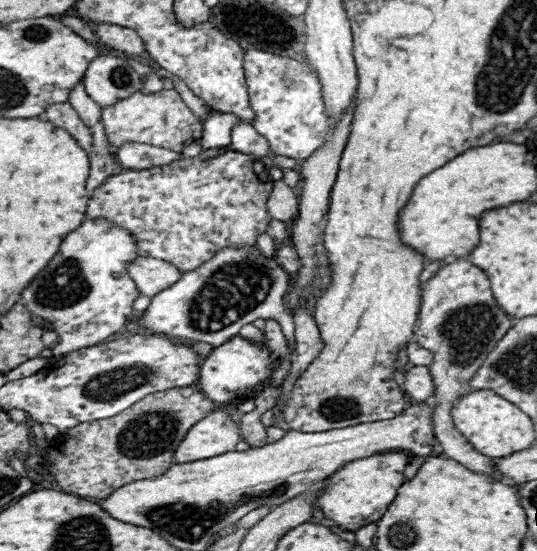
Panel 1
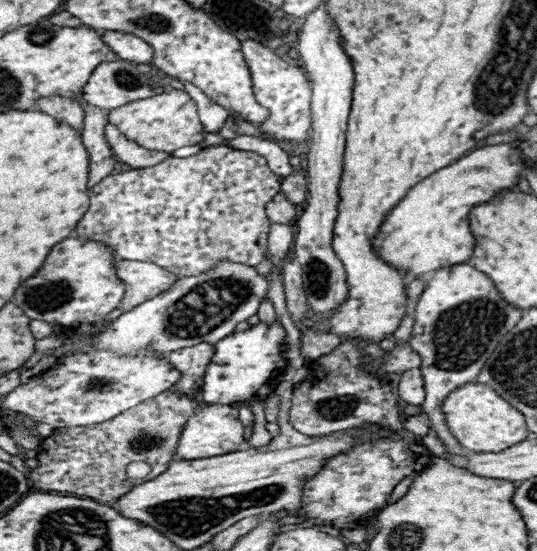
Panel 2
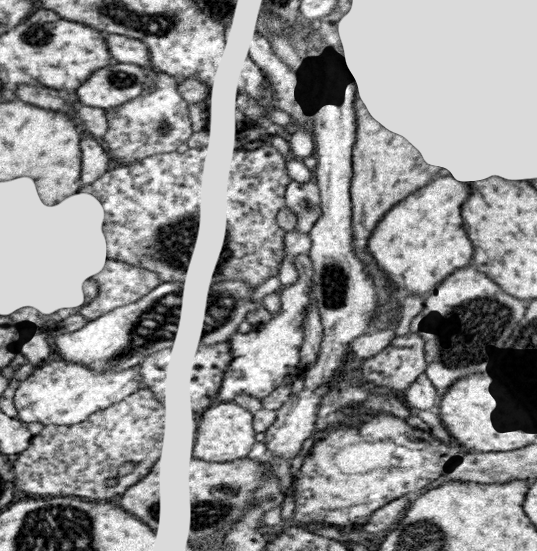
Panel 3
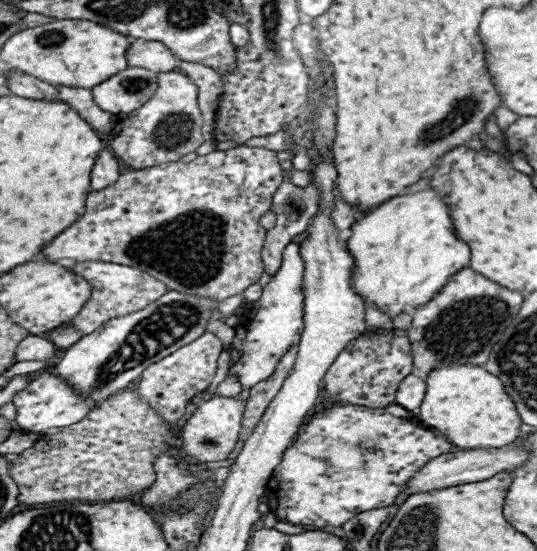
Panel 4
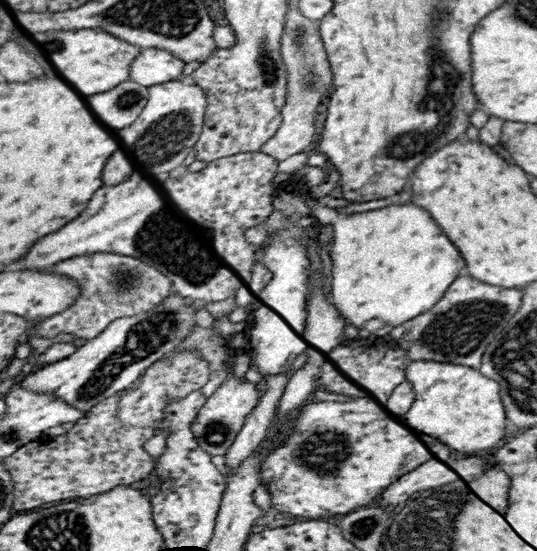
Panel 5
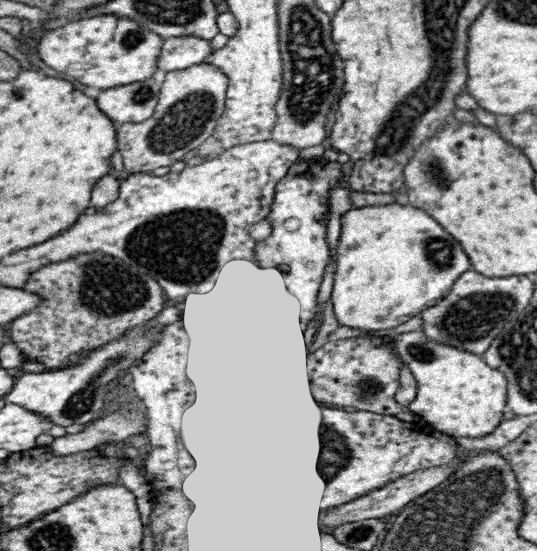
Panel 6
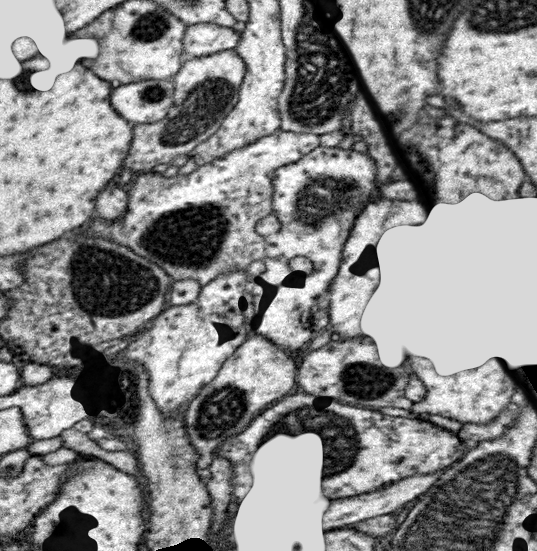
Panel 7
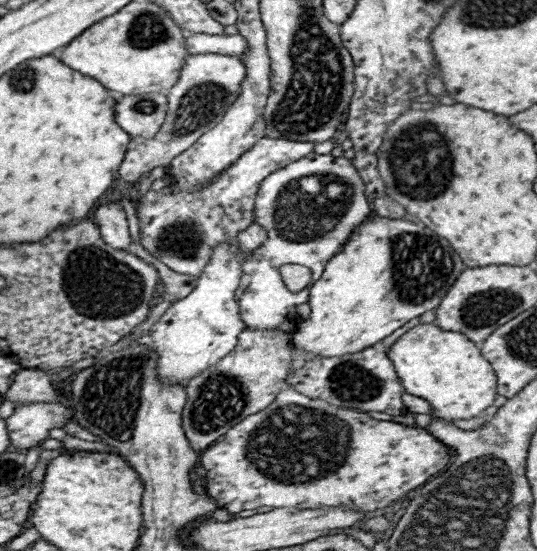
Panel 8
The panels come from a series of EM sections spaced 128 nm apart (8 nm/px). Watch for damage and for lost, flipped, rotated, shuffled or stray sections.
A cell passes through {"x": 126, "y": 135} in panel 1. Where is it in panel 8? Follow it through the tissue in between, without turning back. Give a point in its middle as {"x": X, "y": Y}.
{"x": 209, "y": 84}

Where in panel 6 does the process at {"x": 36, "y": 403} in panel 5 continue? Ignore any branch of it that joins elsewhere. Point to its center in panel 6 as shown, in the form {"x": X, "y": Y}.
{"x": 13, "y": 427}

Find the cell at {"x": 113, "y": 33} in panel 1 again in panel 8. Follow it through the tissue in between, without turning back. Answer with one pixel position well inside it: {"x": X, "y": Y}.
{"x": 233, "y": 45}

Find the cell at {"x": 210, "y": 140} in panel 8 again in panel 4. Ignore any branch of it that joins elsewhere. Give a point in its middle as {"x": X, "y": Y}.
{"x": 271, "y": 84}

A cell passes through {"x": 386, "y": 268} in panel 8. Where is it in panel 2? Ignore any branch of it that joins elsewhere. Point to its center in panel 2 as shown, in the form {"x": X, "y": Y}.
{"x": 430, "y": 229}

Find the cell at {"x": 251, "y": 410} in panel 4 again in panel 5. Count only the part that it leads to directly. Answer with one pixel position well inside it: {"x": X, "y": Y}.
{"x": 253, "y": 433}

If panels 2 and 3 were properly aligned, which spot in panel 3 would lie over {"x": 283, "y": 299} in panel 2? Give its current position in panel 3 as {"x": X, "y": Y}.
{"x": 298, "y": 302}

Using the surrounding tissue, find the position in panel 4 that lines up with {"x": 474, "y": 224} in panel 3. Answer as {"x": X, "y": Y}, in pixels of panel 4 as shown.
{"x": 472, "y": 224}

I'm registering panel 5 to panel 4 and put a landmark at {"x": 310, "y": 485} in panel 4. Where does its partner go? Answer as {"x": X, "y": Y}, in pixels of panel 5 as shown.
{"x": 317, "y": 478}

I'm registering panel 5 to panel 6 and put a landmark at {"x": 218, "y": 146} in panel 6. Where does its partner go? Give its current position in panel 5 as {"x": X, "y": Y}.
{"x": 204, "y": 160}

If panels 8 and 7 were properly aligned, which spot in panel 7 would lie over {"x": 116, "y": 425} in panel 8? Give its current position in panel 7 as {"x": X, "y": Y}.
{"x": 121, "y": 422}

